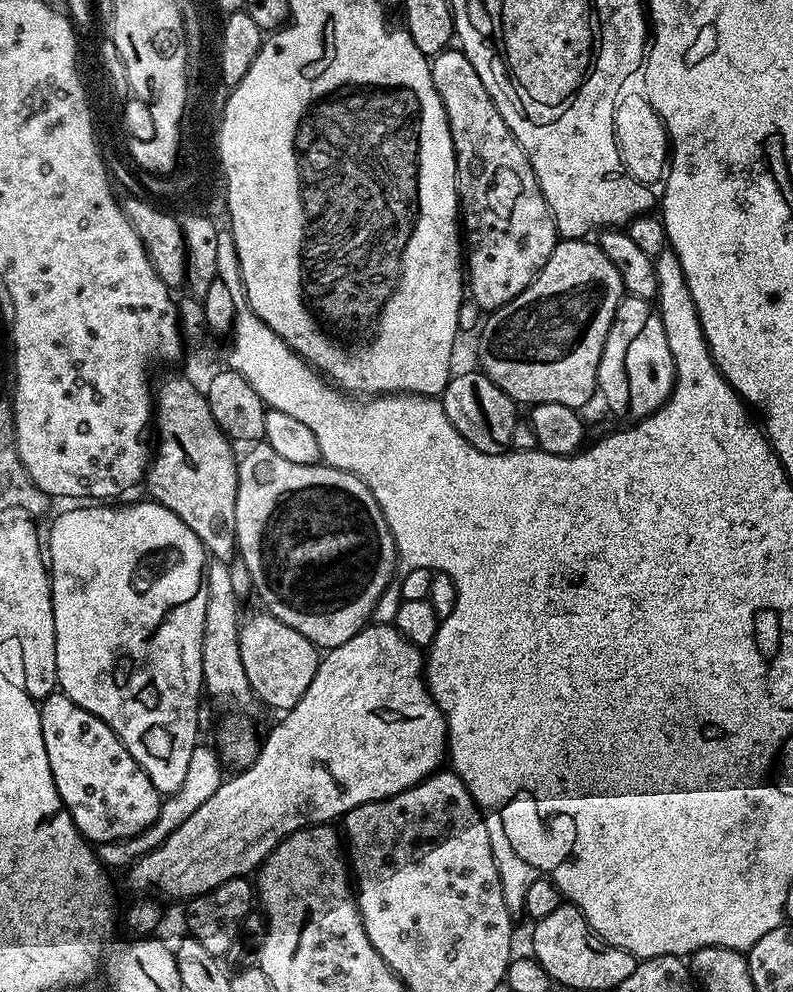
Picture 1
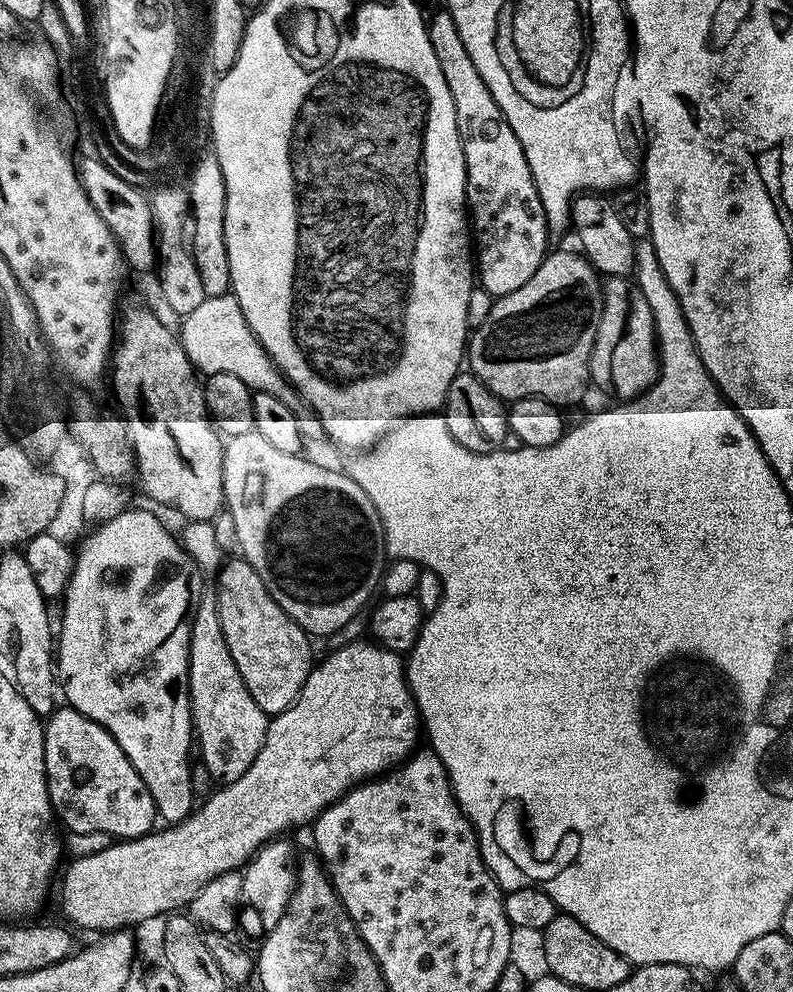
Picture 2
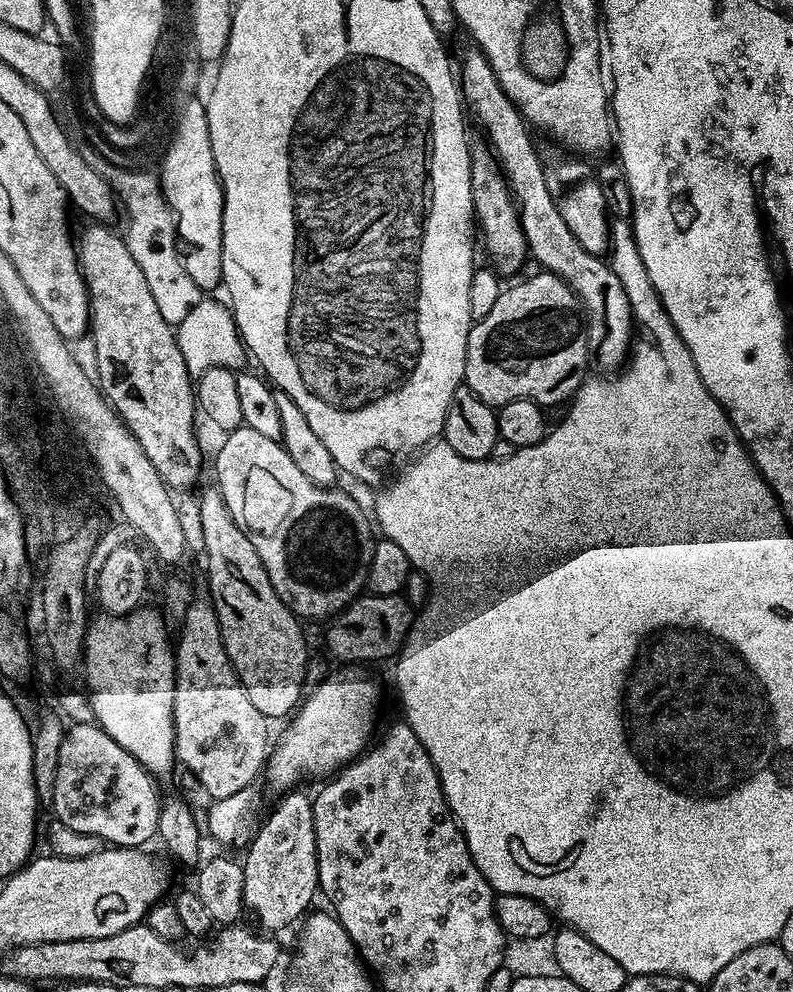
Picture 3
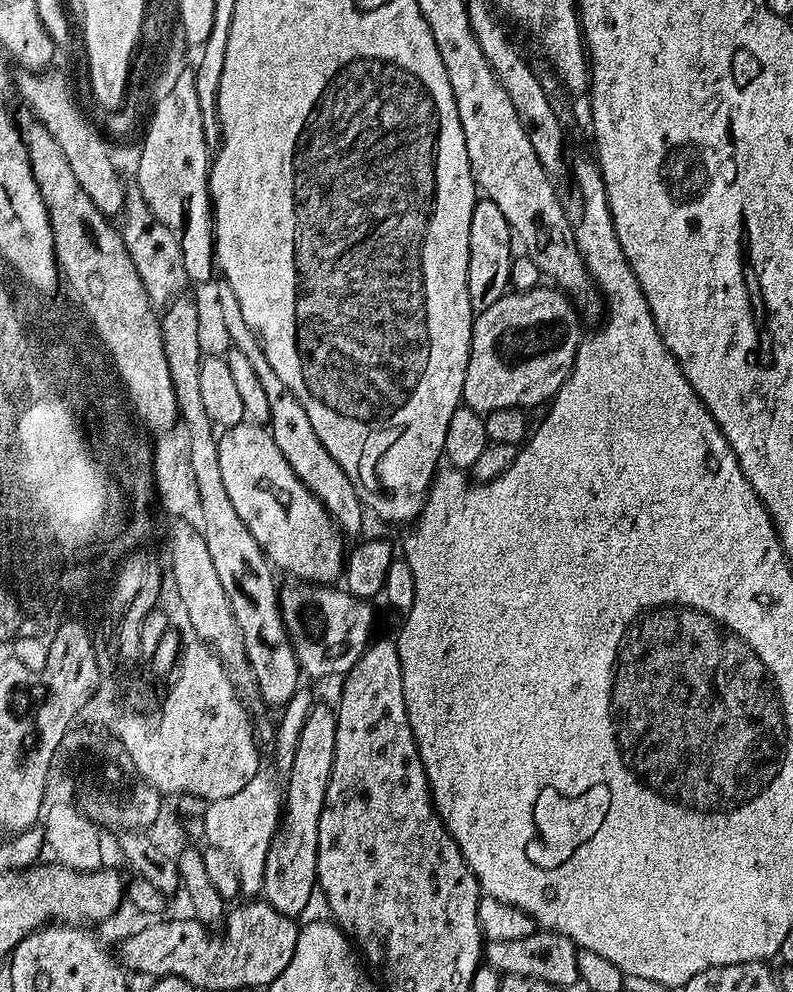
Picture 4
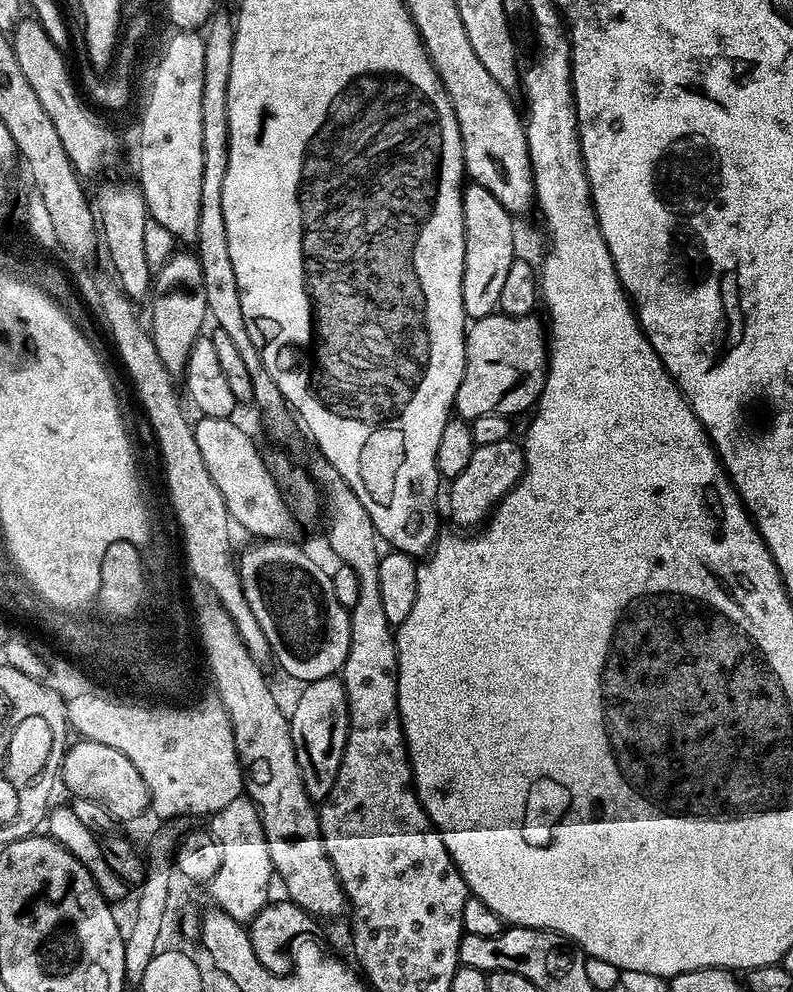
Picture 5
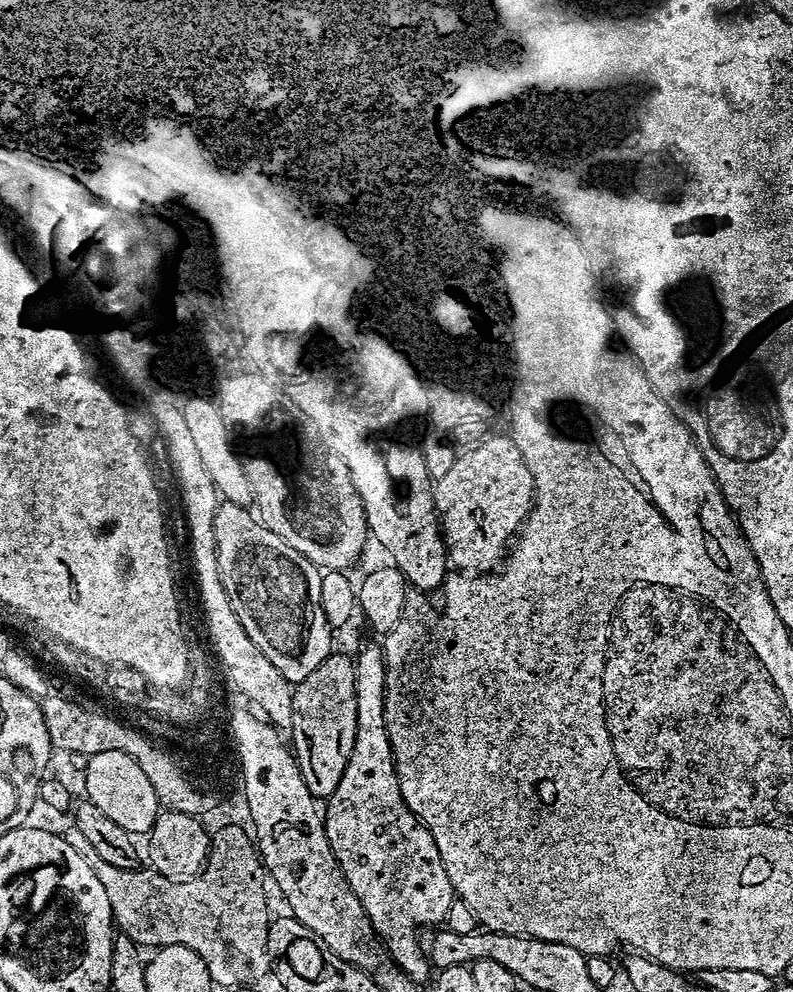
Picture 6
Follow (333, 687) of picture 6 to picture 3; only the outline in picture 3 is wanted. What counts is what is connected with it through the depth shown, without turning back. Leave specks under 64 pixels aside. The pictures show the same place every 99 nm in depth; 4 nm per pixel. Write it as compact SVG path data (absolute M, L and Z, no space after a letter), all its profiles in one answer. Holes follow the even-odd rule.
M302 788L286 792L270 816L256 830L243 859L243 898L247 909L254 910L263 928L275 932L280 928L297 923L308 910L314 896L319 891L319 872L317 870L317 840L314 834L313 797L302 791Z

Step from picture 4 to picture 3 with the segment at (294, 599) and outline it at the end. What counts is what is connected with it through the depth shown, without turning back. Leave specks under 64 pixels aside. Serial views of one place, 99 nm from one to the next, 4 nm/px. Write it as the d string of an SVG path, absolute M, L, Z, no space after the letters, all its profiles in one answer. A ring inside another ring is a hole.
M361 594L327 625L328 652L336 660L348 660L344 662L395 657L412 631L413 619L413 605L409 604L403 595Z

